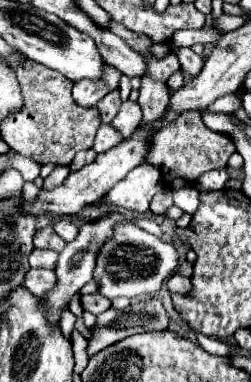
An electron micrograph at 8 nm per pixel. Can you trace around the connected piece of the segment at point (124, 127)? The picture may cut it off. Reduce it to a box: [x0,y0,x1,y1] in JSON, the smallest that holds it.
[110,104,142,138]

